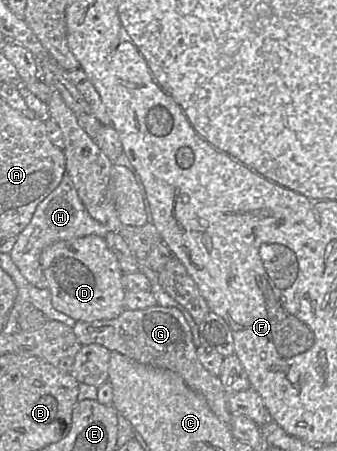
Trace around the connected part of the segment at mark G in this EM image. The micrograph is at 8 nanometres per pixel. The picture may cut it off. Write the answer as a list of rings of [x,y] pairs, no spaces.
[[[156,304],[145,309],[125,309],[115,319],[76,321],[72,329],[81,345],[99,344],[136,362],[176,372],[190,389],[205,398],[218,419],[230,427],[232,415],[227,409],[227,393],[219,377],[211,374],[199,361],[190,327],[177,308]]]

